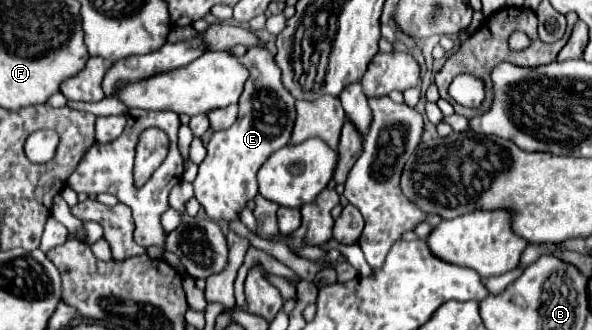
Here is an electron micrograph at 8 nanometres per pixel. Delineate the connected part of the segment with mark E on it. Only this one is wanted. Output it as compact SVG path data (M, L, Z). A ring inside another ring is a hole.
M258 43L248 47L248 51L240 57L240 63L250 75L238 99L238 119L234 127L210 137L206 145L208 153L198 167L198 177L194 179L194 197L200 201L206 215L214 221L224 219L226 223L238 219L246 203L256 197L258 169L274 151L288 145L296 119L296 99L282 85L282 73L274 61L274 53L264 43Z

